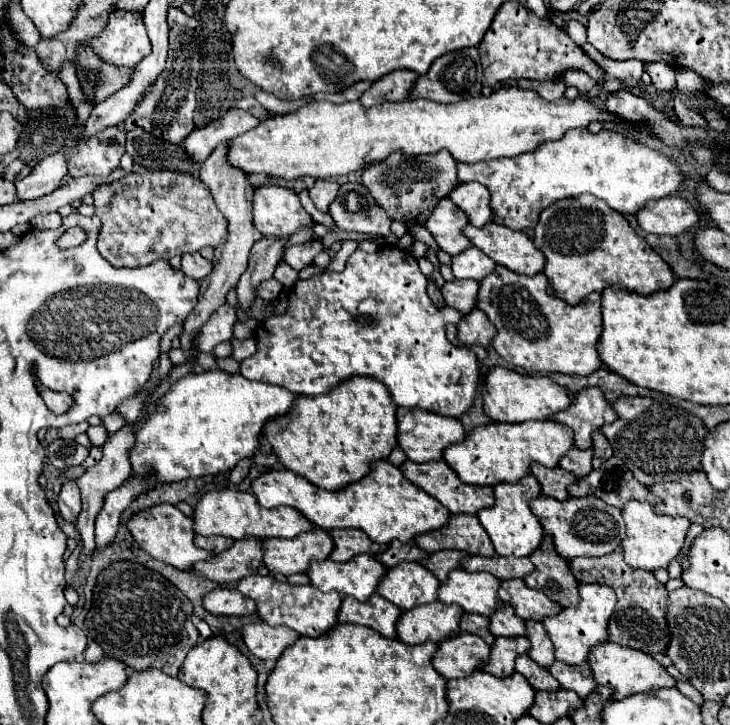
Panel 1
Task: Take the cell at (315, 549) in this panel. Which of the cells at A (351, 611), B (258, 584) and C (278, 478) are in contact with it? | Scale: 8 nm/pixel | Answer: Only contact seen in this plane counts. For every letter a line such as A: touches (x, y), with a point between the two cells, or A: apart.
A: apart
B: touches (278, 576)
C: touches (322, 528)

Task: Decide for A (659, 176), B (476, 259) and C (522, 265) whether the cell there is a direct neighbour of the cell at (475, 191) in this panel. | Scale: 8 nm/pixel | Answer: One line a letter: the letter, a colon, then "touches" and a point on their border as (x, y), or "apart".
A: touches (489, 194)
B: apart
C: touches (480, 227)

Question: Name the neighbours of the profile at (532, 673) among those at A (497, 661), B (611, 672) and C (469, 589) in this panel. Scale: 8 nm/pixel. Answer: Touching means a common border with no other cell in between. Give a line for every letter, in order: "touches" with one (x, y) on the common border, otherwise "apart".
A: touches (516, 658)
B: apart
C: apart

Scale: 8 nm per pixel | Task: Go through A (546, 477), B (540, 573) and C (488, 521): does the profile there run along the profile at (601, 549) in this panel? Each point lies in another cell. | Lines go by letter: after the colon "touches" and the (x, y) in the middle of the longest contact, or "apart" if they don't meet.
A: touches (554, 498)
B: touches (554, 546)
C: touches (534, 513)

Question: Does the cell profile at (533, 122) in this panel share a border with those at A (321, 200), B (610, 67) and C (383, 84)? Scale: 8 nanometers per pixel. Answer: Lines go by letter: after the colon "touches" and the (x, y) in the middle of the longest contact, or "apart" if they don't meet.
A: touches (326, 178)
B: apart
C: touches (382, 102)

